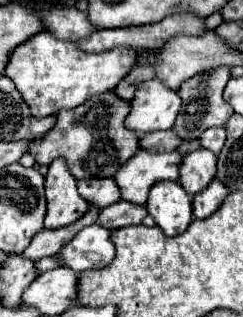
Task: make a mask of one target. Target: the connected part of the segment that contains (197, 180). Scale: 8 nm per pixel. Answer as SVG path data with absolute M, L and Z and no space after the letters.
M197 149L197 151L187 153L187 157L183 159L179 183L183 185L183 189L187 189L191 195L195 195L213 181L215 171L217 171L215 153L211 153L207 149Z

